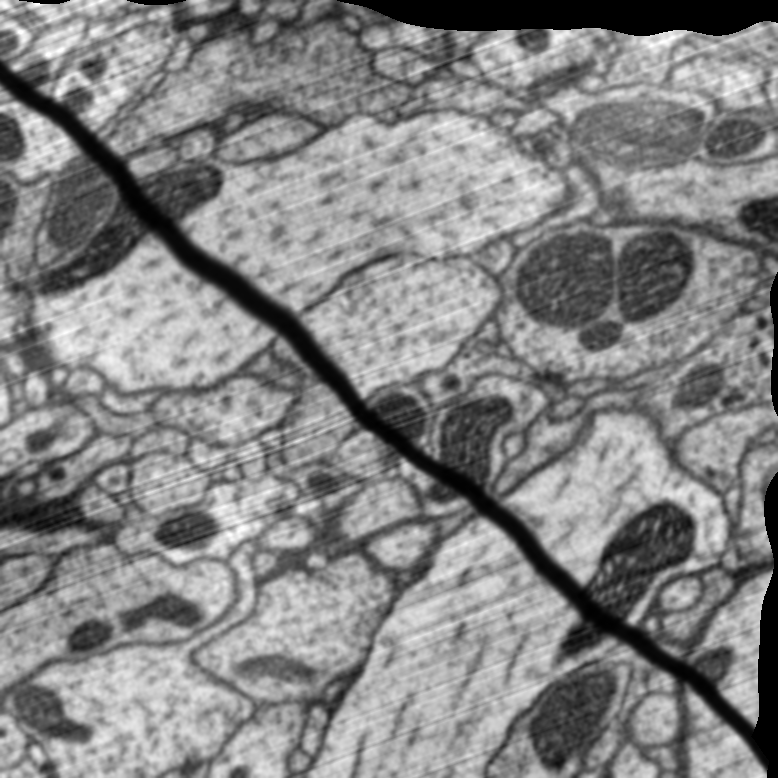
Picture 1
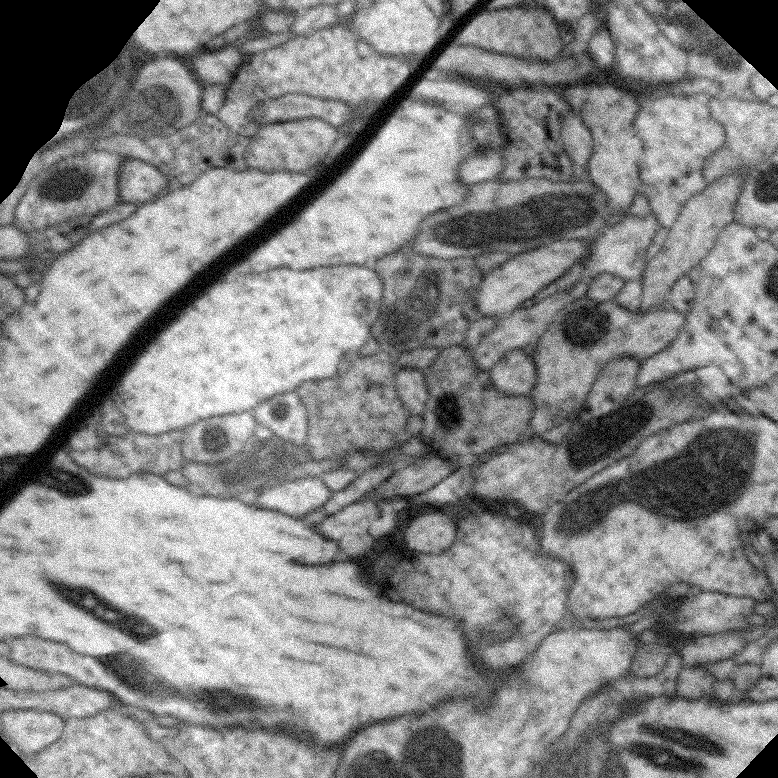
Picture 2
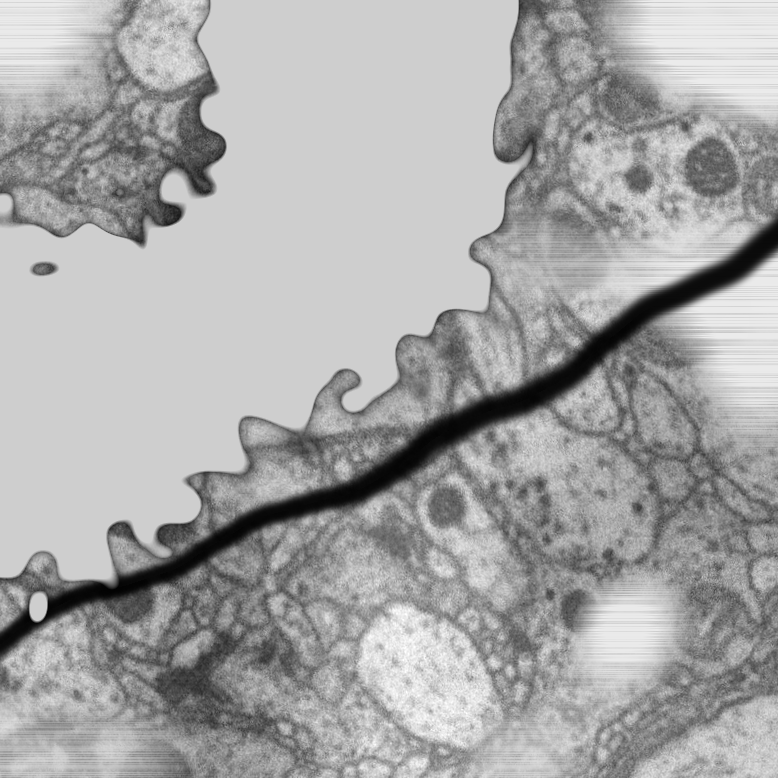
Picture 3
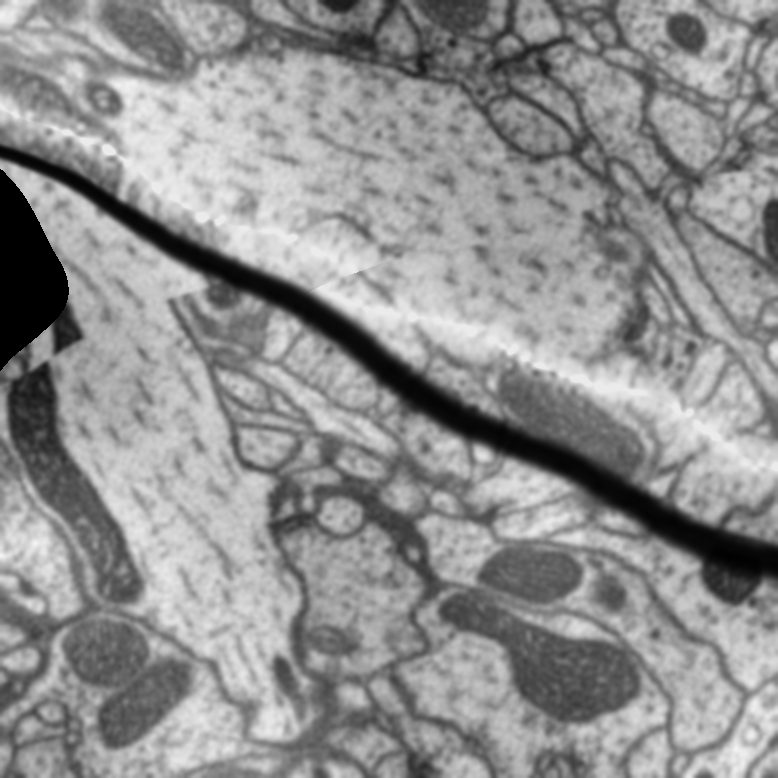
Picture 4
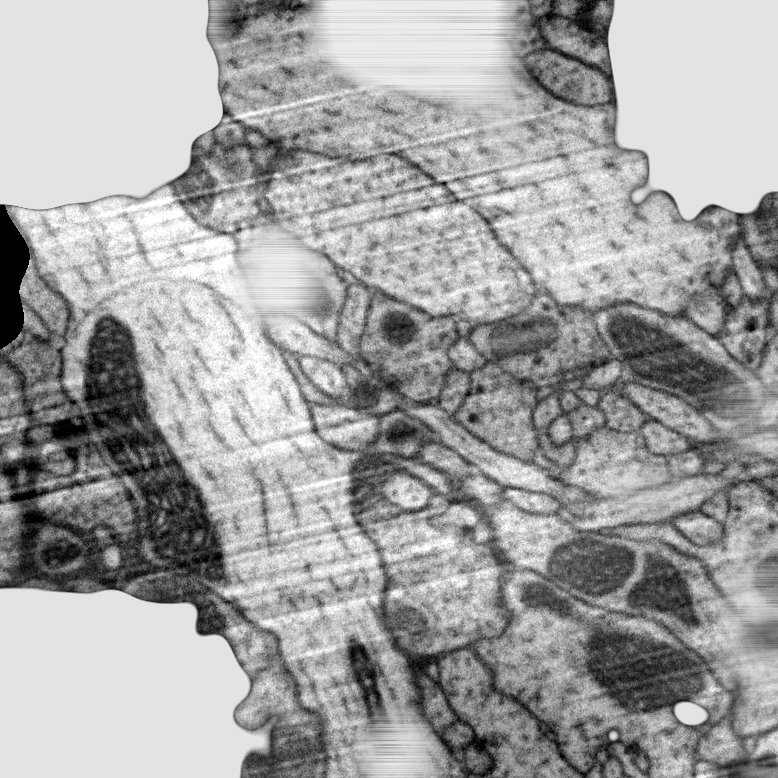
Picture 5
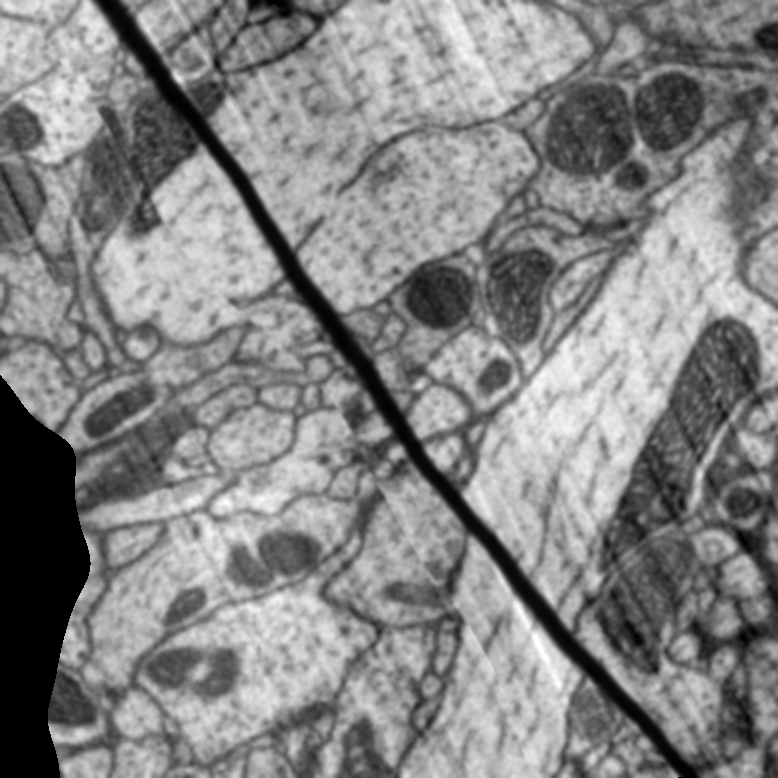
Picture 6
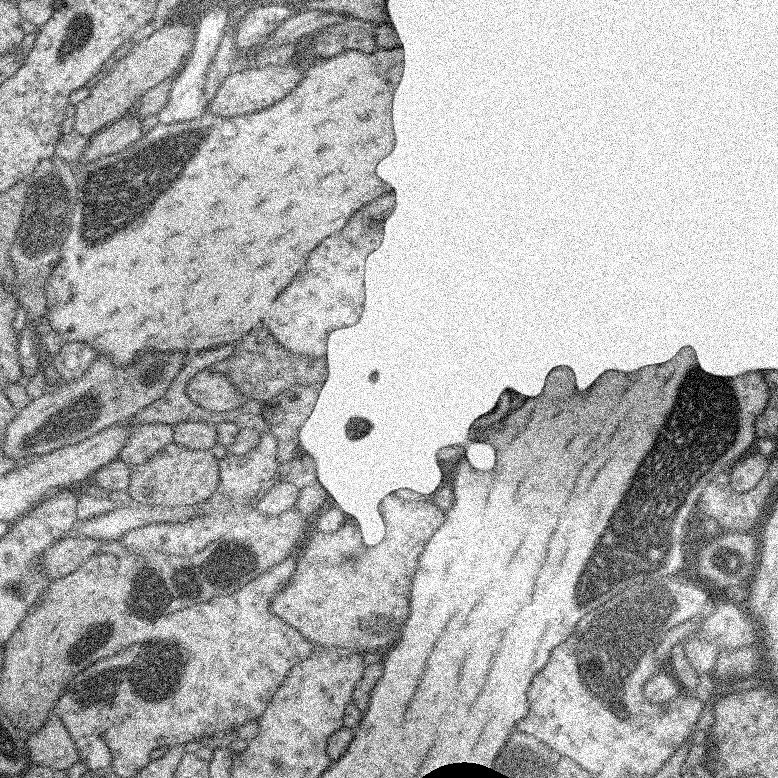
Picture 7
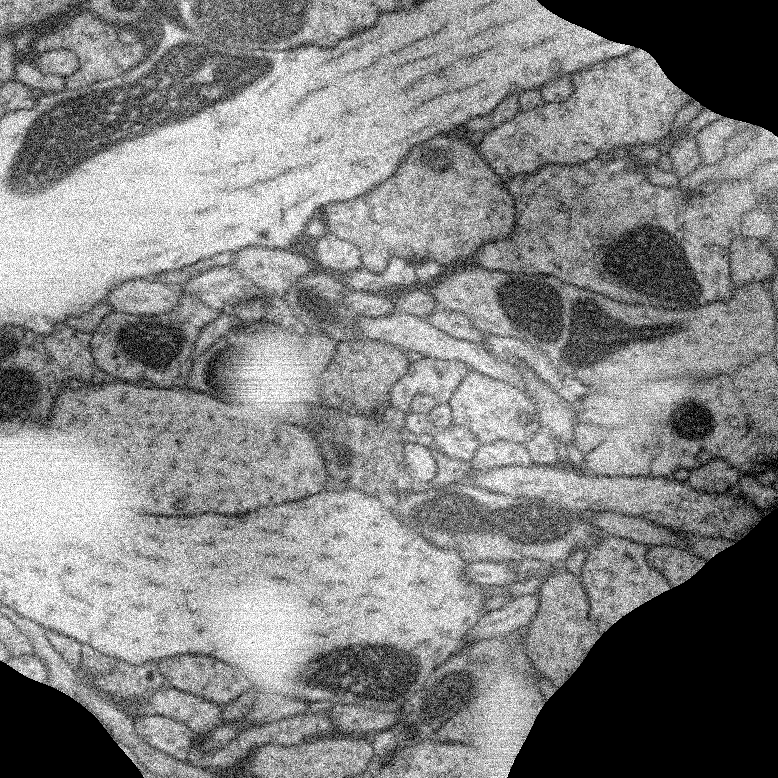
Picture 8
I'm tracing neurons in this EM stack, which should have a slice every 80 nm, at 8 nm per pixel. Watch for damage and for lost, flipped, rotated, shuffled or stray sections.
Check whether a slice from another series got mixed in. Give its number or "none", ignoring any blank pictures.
3

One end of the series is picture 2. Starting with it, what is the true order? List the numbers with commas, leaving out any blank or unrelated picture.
2, 4, 5, 8, 7, 6, 1

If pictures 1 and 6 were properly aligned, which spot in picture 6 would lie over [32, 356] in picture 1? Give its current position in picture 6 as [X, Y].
[82, 339]

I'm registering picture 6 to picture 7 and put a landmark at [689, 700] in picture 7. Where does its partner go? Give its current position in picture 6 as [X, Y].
[728, 648]

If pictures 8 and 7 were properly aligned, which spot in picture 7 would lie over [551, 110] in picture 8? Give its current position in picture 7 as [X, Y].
[329, 729]

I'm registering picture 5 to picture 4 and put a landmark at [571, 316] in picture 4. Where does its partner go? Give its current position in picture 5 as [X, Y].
[650, 248]

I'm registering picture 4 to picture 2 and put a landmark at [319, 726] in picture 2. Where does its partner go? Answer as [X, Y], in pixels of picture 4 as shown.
[115, 574]

